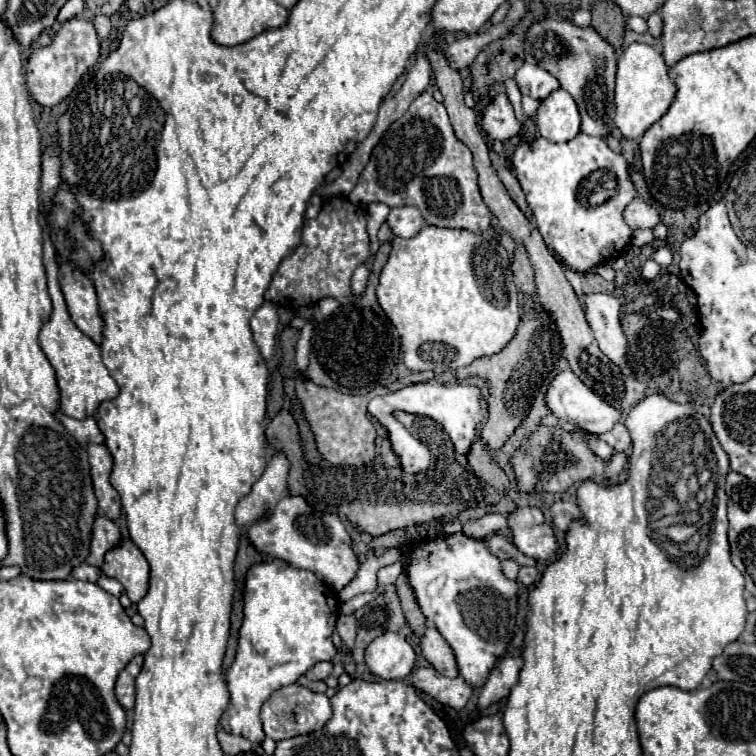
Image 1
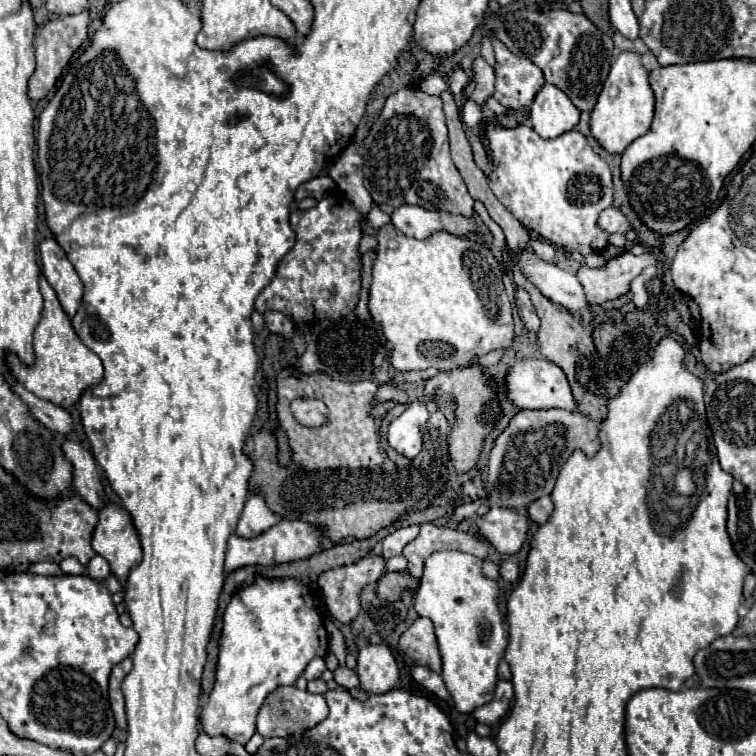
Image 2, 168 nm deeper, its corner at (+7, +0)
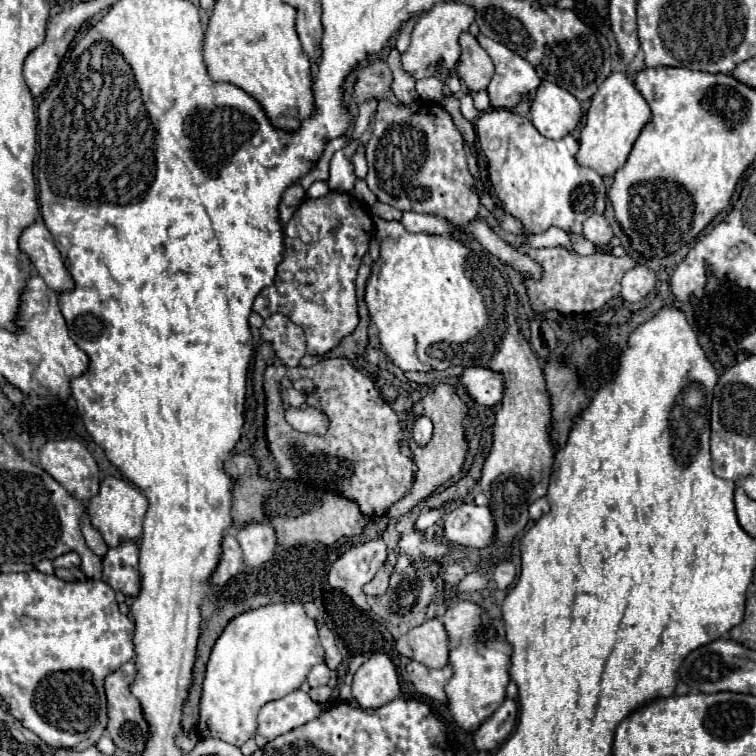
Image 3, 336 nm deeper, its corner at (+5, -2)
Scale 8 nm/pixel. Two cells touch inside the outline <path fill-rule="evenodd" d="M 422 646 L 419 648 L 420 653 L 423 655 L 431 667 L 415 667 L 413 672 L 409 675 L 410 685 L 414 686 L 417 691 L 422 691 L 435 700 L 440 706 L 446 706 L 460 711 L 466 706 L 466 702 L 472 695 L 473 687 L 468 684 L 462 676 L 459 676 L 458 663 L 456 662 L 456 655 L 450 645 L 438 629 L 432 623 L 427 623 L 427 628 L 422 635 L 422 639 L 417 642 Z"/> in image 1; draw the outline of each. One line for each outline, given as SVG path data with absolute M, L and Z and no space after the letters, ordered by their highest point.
M427 623L427 628L422 635L422 639L417 642L422 646L419 648L420 653L423 655L427 662L434 667L437 672L448 676L448 678L456 678L459 676L458 663L456 662L456 655L450 645L438 629L432 623Z
M415 667L409 675L410 685L435 700L440 706L460 711L472 695L473 687L462 676L448 678L434 667Z

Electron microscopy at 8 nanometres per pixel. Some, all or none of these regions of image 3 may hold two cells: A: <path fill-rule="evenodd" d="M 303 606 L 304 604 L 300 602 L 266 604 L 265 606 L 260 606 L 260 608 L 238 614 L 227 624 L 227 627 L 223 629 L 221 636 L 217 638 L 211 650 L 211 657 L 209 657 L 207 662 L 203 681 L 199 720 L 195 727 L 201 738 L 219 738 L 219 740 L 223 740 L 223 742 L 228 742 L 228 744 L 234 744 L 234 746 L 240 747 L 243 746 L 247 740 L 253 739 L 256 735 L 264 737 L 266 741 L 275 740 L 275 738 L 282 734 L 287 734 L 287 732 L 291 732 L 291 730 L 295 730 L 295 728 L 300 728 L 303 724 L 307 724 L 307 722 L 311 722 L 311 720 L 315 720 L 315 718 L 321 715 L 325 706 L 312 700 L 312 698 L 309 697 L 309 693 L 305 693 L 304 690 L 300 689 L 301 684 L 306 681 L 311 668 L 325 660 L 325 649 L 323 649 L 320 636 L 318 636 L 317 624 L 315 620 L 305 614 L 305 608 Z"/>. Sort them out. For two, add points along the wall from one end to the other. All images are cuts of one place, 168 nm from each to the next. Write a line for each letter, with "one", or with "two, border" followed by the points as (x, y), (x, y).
A: two, border (299, 689), (294, 689), (281, 697), (272, 699), (258, 712), (256, 727), (258, 734)

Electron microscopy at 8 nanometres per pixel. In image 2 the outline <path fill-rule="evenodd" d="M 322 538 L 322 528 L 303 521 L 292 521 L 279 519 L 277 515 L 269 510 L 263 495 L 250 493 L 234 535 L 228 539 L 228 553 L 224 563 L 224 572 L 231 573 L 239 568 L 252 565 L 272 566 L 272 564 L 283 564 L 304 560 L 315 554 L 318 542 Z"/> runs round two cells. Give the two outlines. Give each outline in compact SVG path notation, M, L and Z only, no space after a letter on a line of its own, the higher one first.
M250 493L241 511L234 535L240 538L255 538L270 527L276 526L279 521L279 517L269 510L263 495Z
M280 519L276 526L257 535L255 538L240 538L237 535L230 535L228 539L228 553L224 563L224 572L231 573L239 568L252 565L272 566L272 564L283 564L304 560L315 554L318 542L322 538L322 528L303 521L292 521Z

